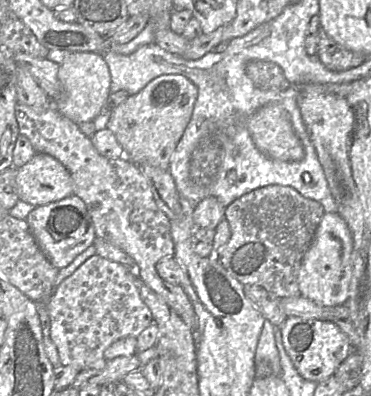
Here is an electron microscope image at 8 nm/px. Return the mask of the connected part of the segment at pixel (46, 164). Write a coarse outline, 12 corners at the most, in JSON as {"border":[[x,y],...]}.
{"border":[[38,153],[17,168],[19,201],[39,207],[73,195],[69,172]]}

